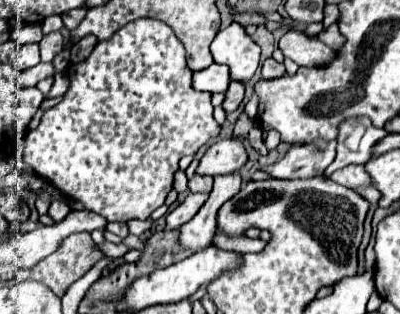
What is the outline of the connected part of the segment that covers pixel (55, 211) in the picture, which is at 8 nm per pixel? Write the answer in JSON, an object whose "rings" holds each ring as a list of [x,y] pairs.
{"rings":[[[55,199],[55,201],[51,201],[49,215],[51,215],[55,221],[61,221],[69,211],[71,211],[71,207],[69,207],[69,203],[67,203],[65,199]]]}

